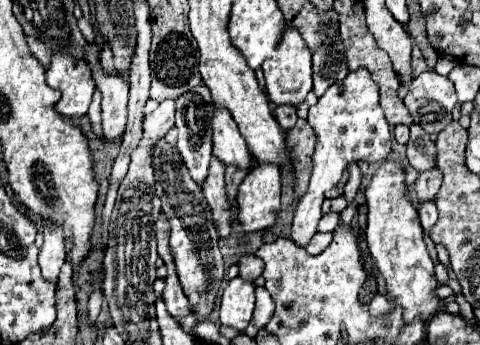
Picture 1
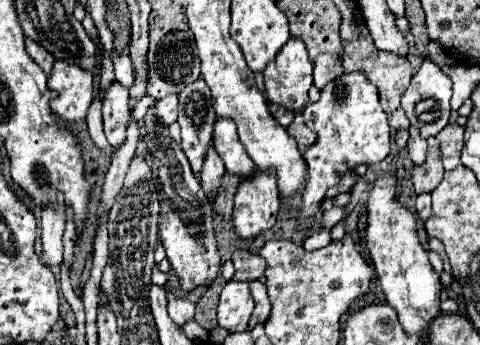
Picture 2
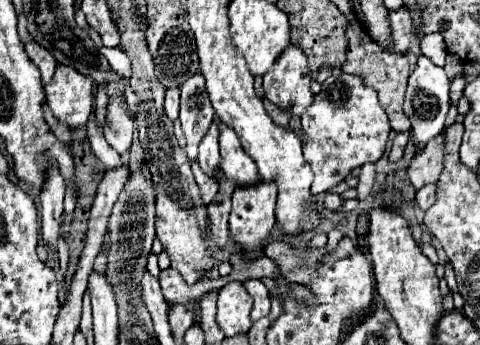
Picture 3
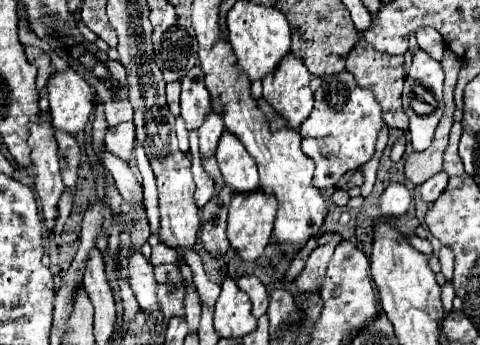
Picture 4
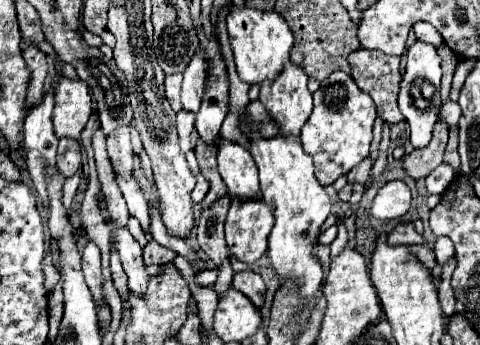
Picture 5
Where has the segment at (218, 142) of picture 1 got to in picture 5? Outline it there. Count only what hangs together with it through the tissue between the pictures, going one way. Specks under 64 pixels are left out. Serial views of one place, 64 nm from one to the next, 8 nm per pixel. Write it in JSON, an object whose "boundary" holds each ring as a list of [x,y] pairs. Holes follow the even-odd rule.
{"boundary":[[[226,138],[218,146],[218,170],[232,198],[260,198],[256,162],[240,144]]]}

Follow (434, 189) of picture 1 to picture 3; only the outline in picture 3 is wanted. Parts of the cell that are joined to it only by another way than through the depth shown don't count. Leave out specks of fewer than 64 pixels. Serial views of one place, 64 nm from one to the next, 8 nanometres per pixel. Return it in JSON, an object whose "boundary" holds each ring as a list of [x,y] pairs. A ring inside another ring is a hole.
{"boundary":[[[444,134],[432,138],[426,144],[424,152],[420,152],[420,156],[414,156],[408,168],[408,176],[416,190],[426,184],[438,182],[442,172],[442,158],[444,158]]]}

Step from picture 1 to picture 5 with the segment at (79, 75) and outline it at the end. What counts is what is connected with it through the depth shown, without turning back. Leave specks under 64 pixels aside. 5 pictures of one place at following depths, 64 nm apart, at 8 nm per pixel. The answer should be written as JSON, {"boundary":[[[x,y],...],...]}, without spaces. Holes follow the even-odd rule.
{"boundary":[[[60,76],[54,88],[54,132],[58,138],[80,138],[92,114],[92,96],[88,84],[80,78]]]}

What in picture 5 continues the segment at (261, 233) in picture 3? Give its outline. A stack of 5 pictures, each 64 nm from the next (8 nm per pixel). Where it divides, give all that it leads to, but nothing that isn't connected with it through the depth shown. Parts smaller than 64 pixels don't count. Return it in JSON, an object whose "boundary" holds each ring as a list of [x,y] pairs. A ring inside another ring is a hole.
{"boundary":[[[232,200],[226,216],[226,242],[230,252],[240,262],[256,262],[268,248],[272,226],[274,208],[264,200]]]}

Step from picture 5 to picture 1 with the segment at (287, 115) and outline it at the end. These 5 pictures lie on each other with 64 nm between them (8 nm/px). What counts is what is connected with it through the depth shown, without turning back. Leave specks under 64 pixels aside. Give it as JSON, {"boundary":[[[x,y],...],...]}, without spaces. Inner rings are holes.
{"boundary":[[[284,26],[282,40],[276,46],[276,52],[272,58],[266,58],[262,64],[262,71],[266,76],[266,90],[274,104],[292,104],[298,106],[306,94],[312,90],[312,52],[302,40],[300,32],[296,28]]]}

